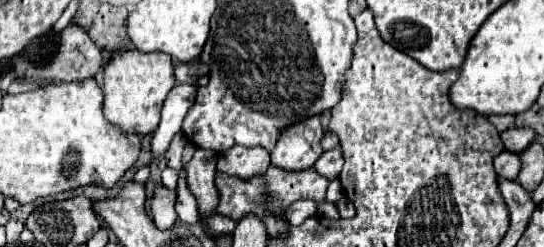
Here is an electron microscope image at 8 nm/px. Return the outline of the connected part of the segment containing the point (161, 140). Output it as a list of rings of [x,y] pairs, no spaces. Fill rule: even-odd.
[[[176,84],[170,90],[168,98],[164,100],[162,120],[152,134],[150,148],[152,148],[154,158],[166,154],[174,134],[182,130],[184,116],[190,110],[190,106],[194,104],[194,98],[196,98],[196,86],[192,86],[192,84]]]

